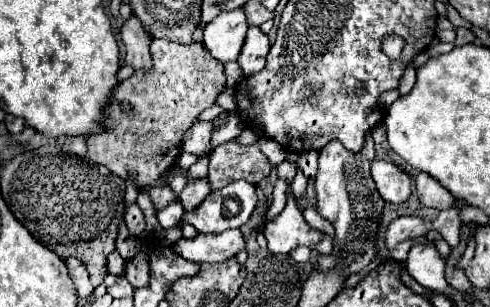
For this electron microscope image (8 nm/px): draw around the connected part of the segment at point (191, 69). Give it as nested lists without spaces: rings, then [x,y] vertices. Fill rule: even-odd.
[[[155,38],[151,42],[151,58],[153,66],[149,70],[137,70],[134,74],[131,66],[123,65],[119,69],[117,78],[123,82],[115,88],[115,103],[105,111],[105,132],[87,138],[87,158],[105,164],[123,180],[131,178],[139,190],[149,194],[155,210],[163,210],[179,200],[167,184],[167,174],[181,154],[183,132],[193,124],[197,112],[215,104],[217,96],[225,90],[225,74],[223,64],[209,56],[203,44],[187,46]],[[119,102],[129,102],[131,112],[117,109]],[[149,112],[153,112],[153,120]]]

